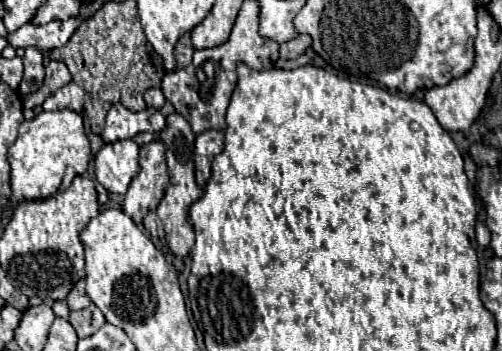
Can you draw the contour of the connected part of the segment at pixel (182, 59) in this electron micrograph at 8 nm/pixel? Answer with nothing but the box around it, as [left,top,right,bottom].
[174,33,194,69]

